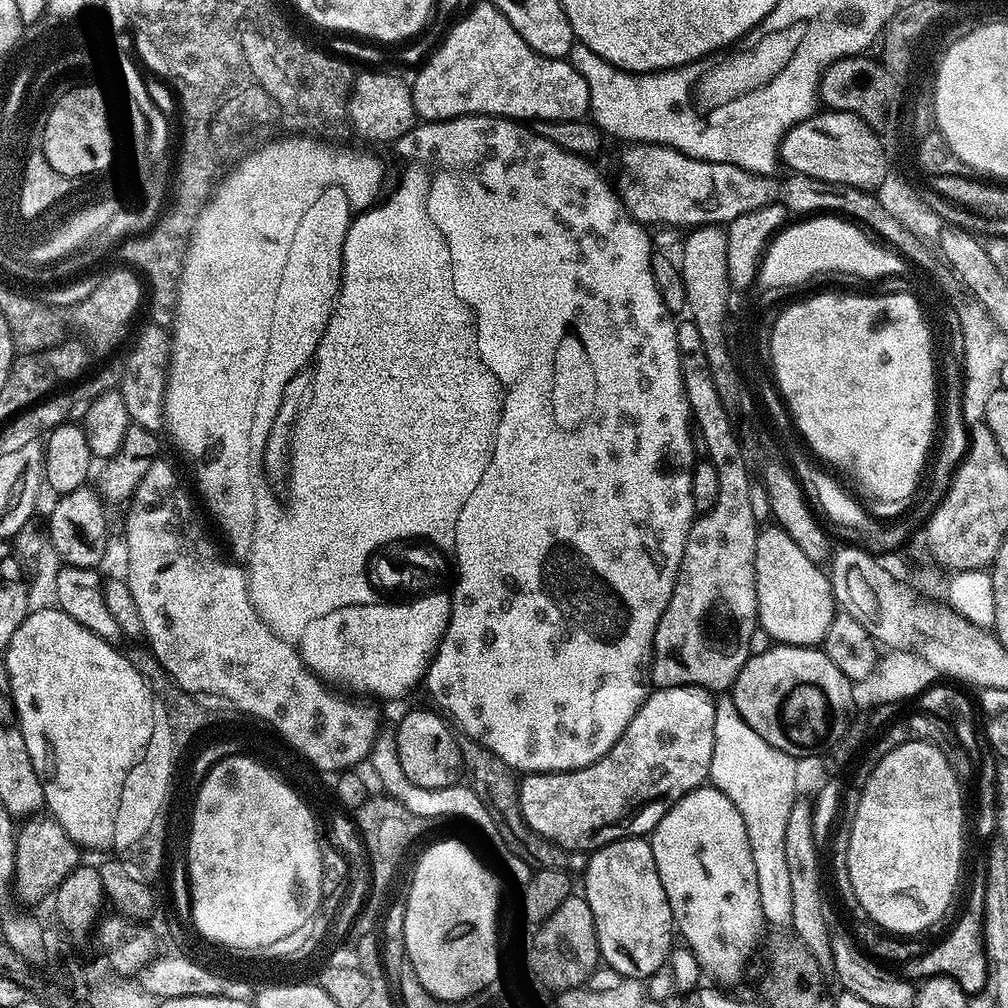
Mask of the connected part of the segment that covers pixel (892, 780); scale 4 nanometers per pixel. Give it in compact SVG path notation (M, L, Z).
M906 742L906 746L898 746L898 750L890 750L878 766L863 781L859 789L860 801L858 810L852 815L852 829L850 830L850 854L848 855L848 869L850 870L850 886L854 886L854 894L860 903L859 911L865 912L876 923L877 929L894 932L901 936L924 934L931 924L936 924L944 916L944 911L952 904L956 896L956 887L960 884L960 859L964 856L964 800L960 797L961 781L957 780L950 762L934 746L926 742Z

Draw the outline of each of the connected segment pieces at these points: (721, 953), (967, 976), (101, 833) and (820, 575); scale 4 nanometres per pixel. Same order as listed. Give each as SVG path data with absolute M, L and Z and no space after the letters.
M701 786L683 796L658 822L650 834L654 860L664 882L666 896L672 907L679 935L684 935L687 947L696 955L701 969L721 985L732 984L744 976L748 959L756 952L764 936L766 905L760 901L760 879L746 834L746 822L738 814L738 806L716 788Z
M979 897L972 899L950 934L938 946L927 949L923 955L901 965L901 975L913 982L922 982L932 976L946 976L954 978L969 996L978 993L987 979L987 960L982 932L983 904L983 899Z
M49 606L29 611L25 620L14 630L13 636L9 640L6 651L3 653L2 662L8 671L8 686L12 704L16 707L15 719L18 721L20 732L26 742L26 750L34 762L34 770L40 775L40 781L44 787L44 803L51 819L56 820L66 830L66 834L81 849L95 850L99 844L104 844L108 836L112 836L112 812L116 812L116 796L120 796L120 780L124 780L124 768L140 756L140 751L144 748L144 740L148 740L148 732L151 729L149 719L151 708L148 708L148 700L152 697L151 690L144 680L144 675L128 661L127 655L115 644L107 644L98 634L86 630L70 614L66 614L61 608Z
M761 527L756 534L754 574L756 575L756 601L758 602L756 615L759 627L776 644L819 645L823 641L826 630L830 630L830 622L838 611L836 599L832 597L829 573L821 565L810 562L810 558L806 558L806 554L802 554L802 550L794 546L794 542L780 527L771 527Z

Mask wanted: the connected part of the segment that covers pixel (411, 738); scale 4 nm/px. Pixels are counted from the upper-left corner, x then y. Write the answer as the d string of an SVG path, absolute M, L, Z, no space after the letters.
M431 711L408 712L401 718L400 725L395 725L396 762L402 766L402 774L414 782L414 786L438 790L461 783L464 759L460 756L457 733L448 729L449 721L439 711Z

